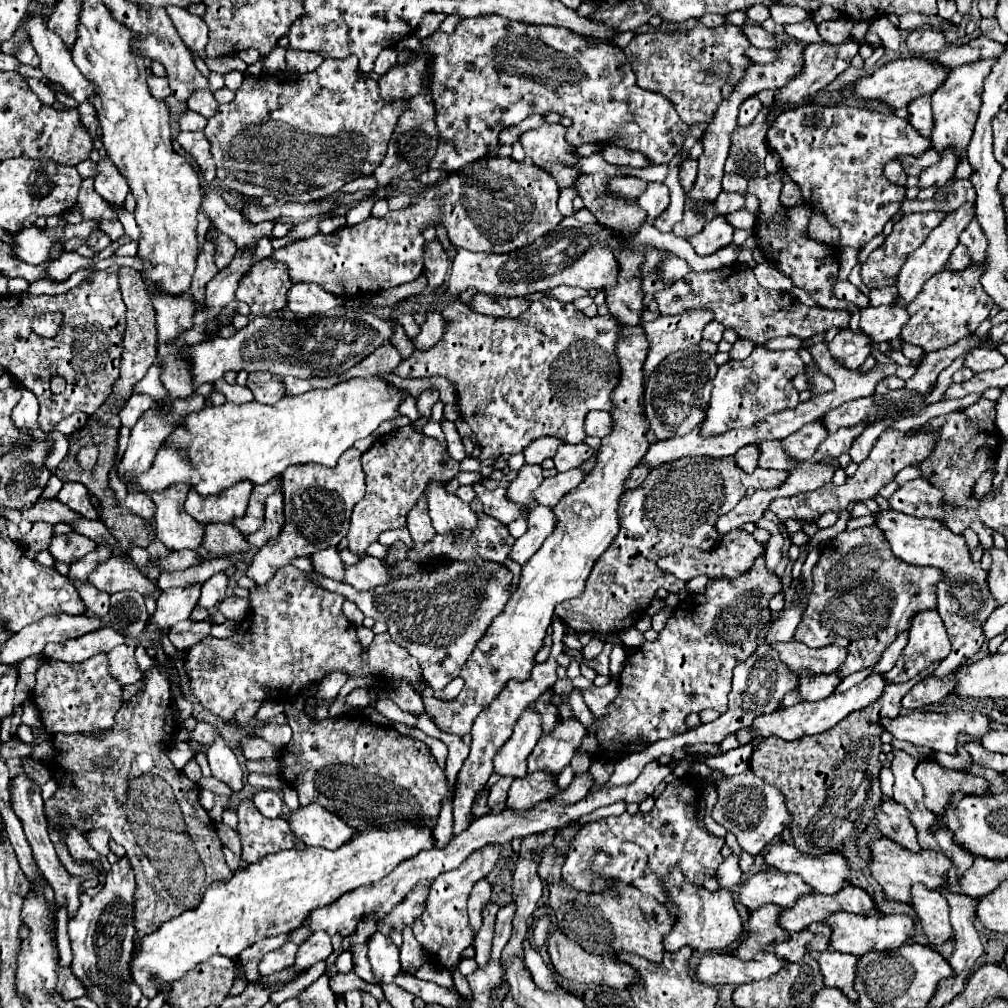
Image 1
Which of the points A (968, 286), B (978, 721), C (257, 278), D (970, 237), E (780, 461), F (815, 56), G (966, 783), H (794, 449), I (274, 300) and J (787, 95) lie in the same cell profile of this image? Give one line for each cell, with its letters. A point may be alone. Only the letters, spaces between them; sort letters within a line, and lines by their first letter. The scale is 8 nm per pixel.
A
B
C I
D
E
F J
G
H

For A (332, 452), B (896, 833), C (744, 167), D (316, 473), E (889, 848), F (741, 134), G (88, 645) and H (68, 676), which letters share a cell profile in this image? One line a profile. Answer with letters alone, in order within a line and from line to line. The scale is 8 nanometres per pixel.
A
B
C F
D
E
G
H

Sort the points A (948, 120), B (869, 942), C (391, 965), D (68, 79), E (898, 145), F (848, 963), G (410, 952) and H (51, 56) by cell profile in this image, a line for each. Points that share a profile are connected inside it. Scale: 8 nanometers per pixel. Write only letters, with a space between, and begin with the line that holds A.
A
B
C
D H
E
F
G

